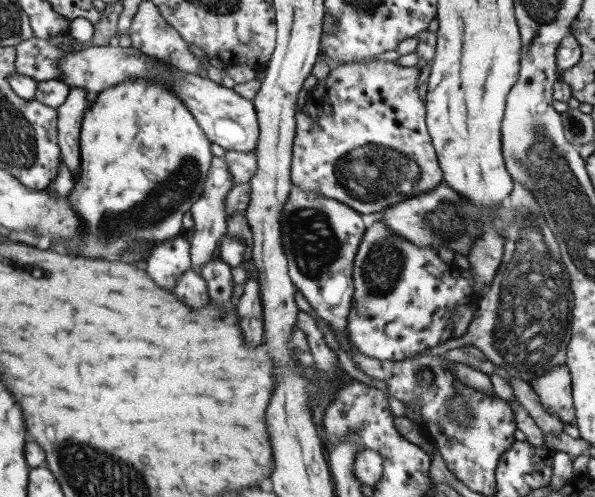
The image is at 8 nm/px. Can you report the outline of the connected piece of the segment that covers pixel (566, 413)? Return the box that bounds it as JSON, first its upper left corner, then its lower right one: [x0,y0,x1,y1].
[529,364,576,424]

